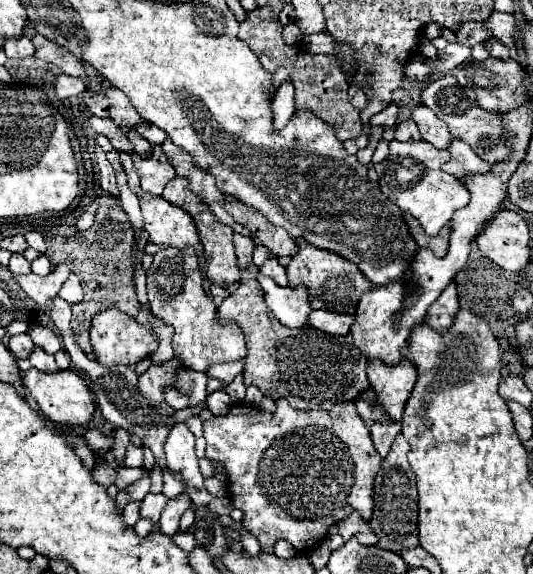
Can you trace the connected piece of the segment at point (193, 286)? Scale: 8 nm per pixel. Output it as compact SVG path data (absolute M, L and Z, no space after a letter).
M167 249L153 257L147 275L147 297L151 313L175 329L173 351L179 363L195 371L209 371L209 367L217 363L243 359L247 355L247 347L237 325L223 327L217 323L217 307L203 289L201 271L197 267L191 269L191 263L185 261L187 253L193 253L193 249Z

